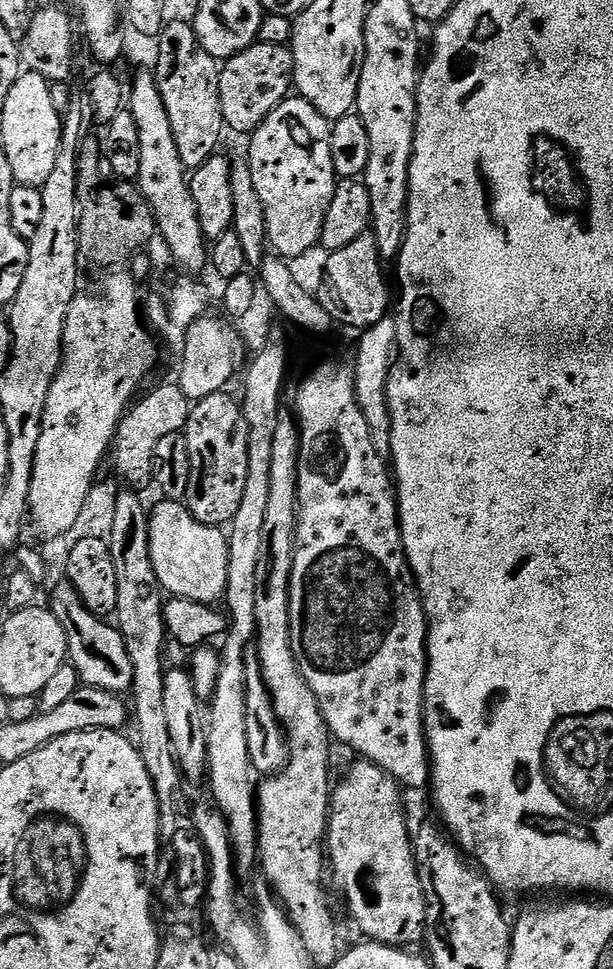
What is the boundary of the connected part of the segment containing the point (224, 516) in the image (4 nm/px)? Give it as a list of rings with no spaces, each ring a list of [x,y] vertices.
[[[227,391],[195,401],[188,416],[186,435],[190,446],[190,486],[183,503],[198,522],[212,528],[231,525],[246,487],[248,428],[241,401]]]

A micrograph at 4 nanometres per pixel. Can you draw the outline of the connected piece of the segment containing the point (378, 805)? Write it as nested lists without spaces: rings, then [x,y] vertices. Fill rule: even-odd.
[[[363,758],[349,763],[340,785],[330,792],[330,811],[326,833],[326,856],[330,861],[330,876],[336,879],[352,920],[365,932],[369,941],[389,944],[391,948],[411,949],[426,936],[428,907],[422,890],[420,871],[416,868],[414,840],[408,836],[404,821],[404,804],[400,801],[402,789],[386,770]]]

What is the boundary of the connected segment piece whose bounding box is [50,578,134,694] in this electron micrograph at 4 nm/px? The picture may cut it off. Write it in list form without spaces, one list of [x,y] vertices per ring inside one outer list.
[[[60,578],[53,586],[50,611],[56,615],[58,622],[62,622],[62,630],[66,634],[68,660],[79,674],[81,685],[117,694],[131,693],[134,667],[117,625],[93,614],[67,578]]]

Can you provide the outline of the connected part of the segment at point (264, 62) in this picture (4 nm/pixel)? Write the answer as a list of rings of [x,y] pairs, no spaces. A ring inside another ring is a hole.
[[[259,42],[223,61],[220,69],[222,118],[229,129],[251,134],[294,88],[294,58],[291,47]],[[289,91],[289,92],[288,92]]]

